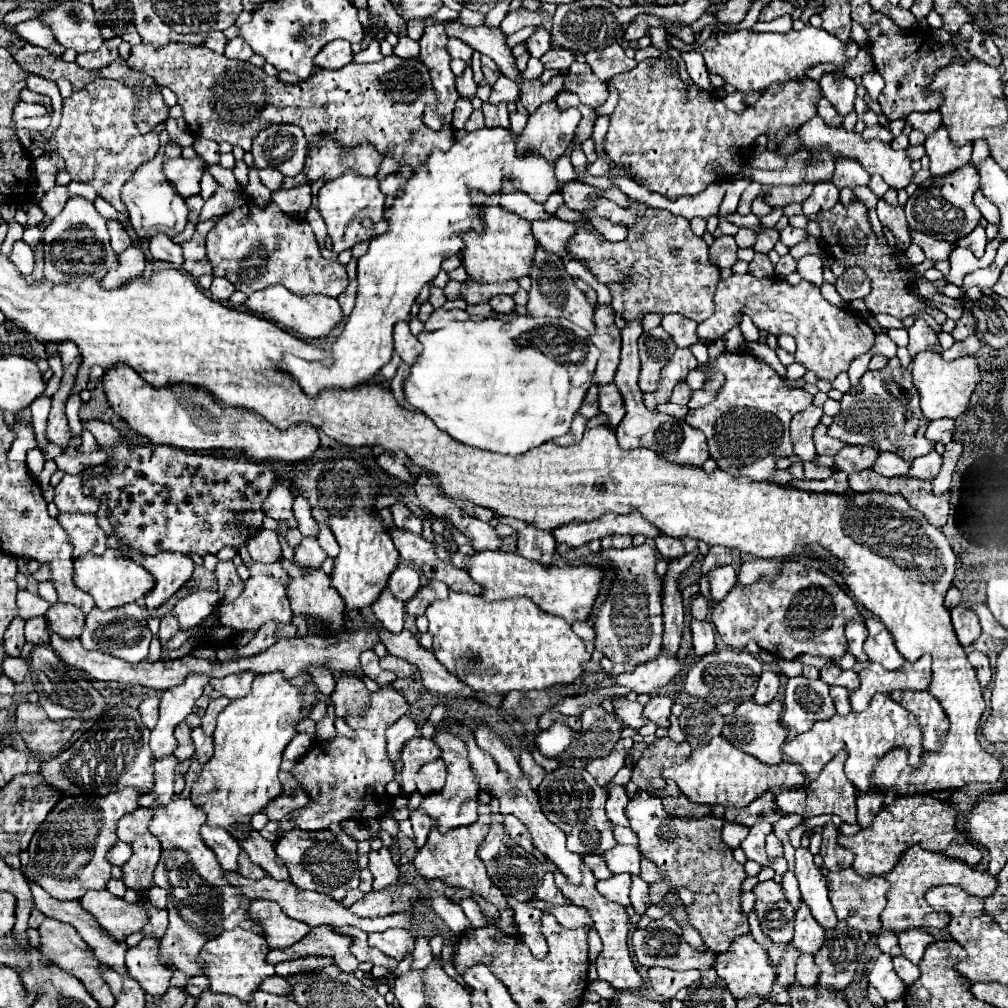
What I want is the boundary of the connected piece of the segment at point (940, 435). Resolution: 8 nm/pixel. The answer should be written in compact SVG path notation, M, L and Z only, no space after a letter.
M939 418L939 420L931 422L925 436L929 440L933 440L933 442L949 444L951 442L951 436L953 436L953 420L951 418Z

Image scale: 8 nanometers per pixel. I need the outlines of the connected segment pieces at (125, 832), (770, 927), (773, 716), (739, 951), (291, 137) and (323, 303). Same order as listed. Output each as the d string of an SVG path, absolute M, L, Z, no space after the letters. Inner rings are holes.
M137 808L137 812L123 816L117 824L119 840L133 848L133 856L123 864L123 882L137 892L153 884L153 868L161 856L161 842L149 832L151 818L151 808Z
M773 880L757 882L753 888L755 894L755 914L759 918L761 930L773 942L791 942L793 938L793 916L795 910L783 896L781 884Z
M755 700L739 702L737 708L729 716L725 716L725 726L721 736L741 752L751 754L765 764L779 764L783 760L781 748L787 738L787 730L781 726L781 712L783 704L779 700L771 700L769 704L757 704Z
M751 934L739 936L737 940L733 940L731 948L725 954L717 956L715 962L715 970L719 974L719 978L725 980L729 992L733 994L733 998L747 998L747 996L761 996L761 998L769 998L771 996L771 986L775 982L775 968L769 962L769 954L765 950L763 944L755 942L755 938Z
M269 124L253 138L251 154L257 168L275 166L283 176L295 176L305 166L307 142L293 124Z
M271 286L271 288L265 288L265 290L253 292L243 302L243 306L249 312L279 324L281 328L287 328L287 332L291 332L291 334L295 334L299 338L323 338L343 318L343 312L341 312L335 298L321 296L321 294L297 296L297 294L293 294L293 292L289 292L287 288L281 288L281 286Z

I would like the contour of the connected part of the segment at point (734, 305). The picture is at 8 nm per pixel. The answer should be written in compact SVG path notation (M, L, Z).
M733 274L727 280L719 280L715 292L715 312L697 326L697 336L705 344L723 338L735 324L735 314L745 312L751 316L759 330L781 336L791 334L797 342L795 362L815 372L819 380L833 382L839 372L849 368L849 362L871 350L875 344L875 332L860 316L827 302L819 288L801 280L797 286L787 284L783 278L755 278L753 274Z

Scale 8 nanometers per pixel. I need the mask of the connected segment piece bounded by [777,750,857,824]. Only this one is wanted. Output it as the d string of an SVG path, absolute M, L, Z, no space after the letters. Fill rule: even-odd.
M841 750L831 762L827 762L817 779L811 781L807 786L802 786L799 790L783 790L777 796L777 806L785 814L801 814L803 818L817 816L817 814L837 814L843 822L855 824L857 822L857 808L855 808L855 788L847 780L843 772L843 764L847 760L847 752Z

